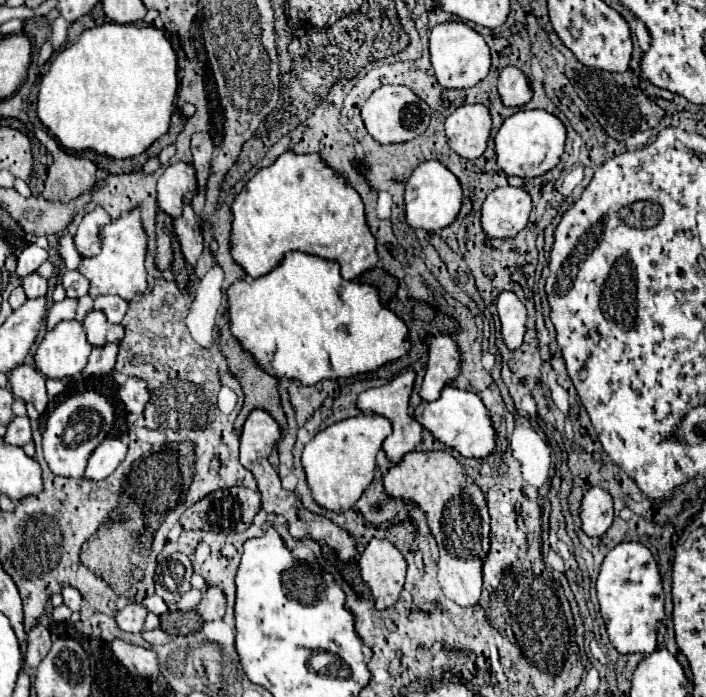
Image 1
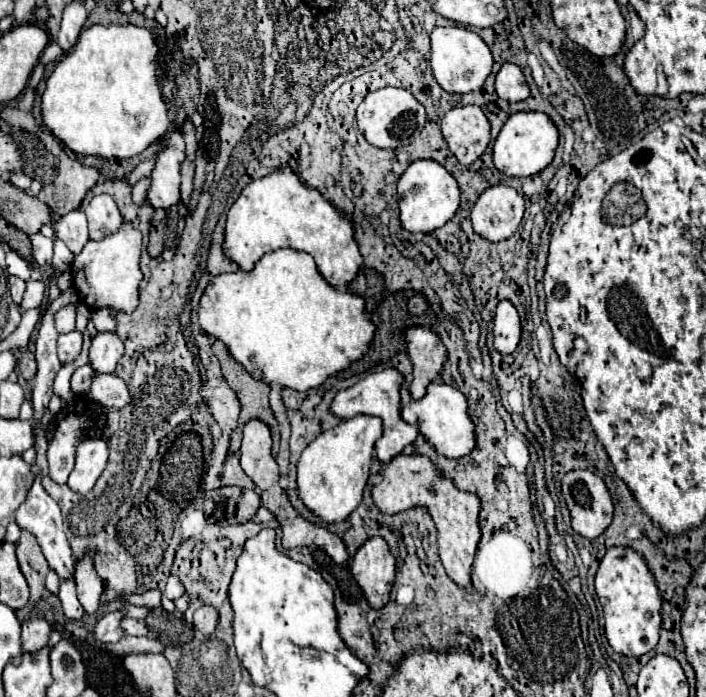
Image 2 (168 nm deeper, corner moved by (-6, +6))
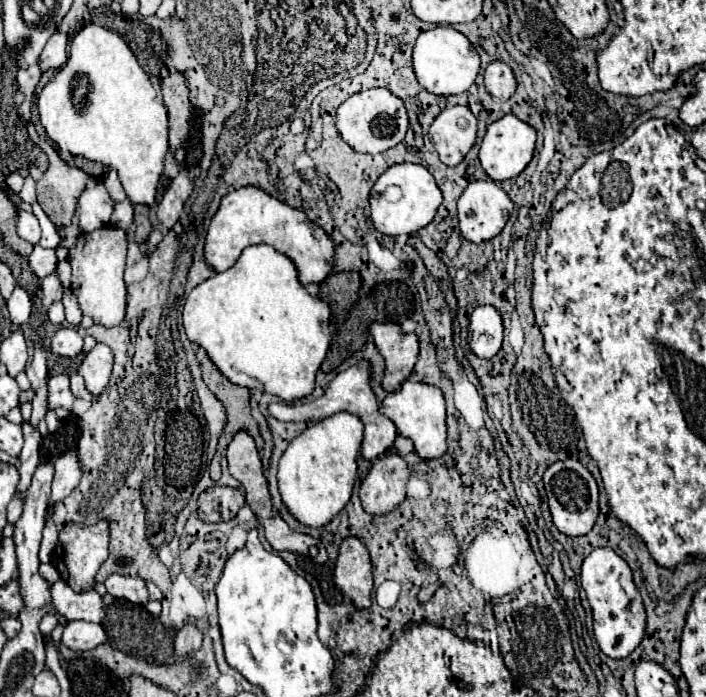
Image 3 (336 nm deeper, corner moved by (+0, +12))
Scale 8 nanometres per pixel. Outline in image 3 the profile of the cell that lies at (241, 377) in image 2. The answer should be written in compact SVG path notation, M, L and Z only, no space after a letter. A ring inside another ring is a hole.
M199 348L195 356L197 356L199 364L201 364L203 382L221 400L221 404L227 410L227 424L225 424L225 430L223 430L223 434L219 438L217 452L215 452L215 456L211 460L211 480L217 482L221 478L219 460L225 454L225 448L229 446L229 442L233 440L233 436L239 430L245 430L255 440L255 446L257 446L259 452L263 450L263 438L259 434L257 422L249 414L249 390L247 388L237 388L235 384L229 384L229 380L225 380L225 376L221 376L221 372L217 372L217 368L209 360L209 356L205 356L203 348Z

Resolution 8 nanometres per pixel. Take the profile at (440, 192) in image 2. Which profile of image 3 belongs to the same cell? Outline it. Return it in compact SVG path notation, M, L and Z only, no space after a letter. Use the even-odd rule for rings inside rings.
M395 164L385 170L371 188L371 224L375 226L375 230L387 236L413 236L433 220L441 202L443 194L427 168L419 164Z

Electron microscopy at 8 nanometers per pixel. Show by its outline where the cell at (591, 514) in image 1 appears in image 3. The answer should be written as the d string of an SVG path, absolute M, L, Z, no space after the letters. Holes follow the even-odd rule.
M573 458L559 460L559 462L553 462L545 470L543 484L545 484L545 492L547 492L549 512L551 512L551 518L553 518L553 524L557 526L557 530L571 538L587 534L593 528L597 514L599 514L599 490L597 490L597 482L589 474L589 470L579 460L573 460Z

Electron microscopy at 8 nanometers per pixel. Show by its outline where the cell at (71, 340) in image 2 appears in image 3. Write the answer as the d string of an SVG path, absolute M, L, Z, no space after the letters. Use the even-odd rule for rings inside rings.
M65 326L59 332L55 332L51 340L51 352L57 356L75 358L83 352L83 336L75 328Z

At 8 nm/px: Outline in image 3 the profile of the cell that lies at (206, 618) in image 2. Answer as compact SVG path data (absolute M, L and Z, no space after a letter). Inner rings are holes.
M183 626L175 636L175 656L187 658L191 652L201 648L203 634L195 626Z

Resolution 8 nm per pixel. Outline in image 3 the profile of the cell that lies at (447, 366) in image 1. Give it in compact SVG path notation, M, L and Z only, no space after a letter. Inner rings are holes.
M373 322L369 326L373 342L383 356L385 372L381 386L387 392L397 392L401 384L411 376L413 364L419 356L419 342L415 334L401 334L397 324Z

